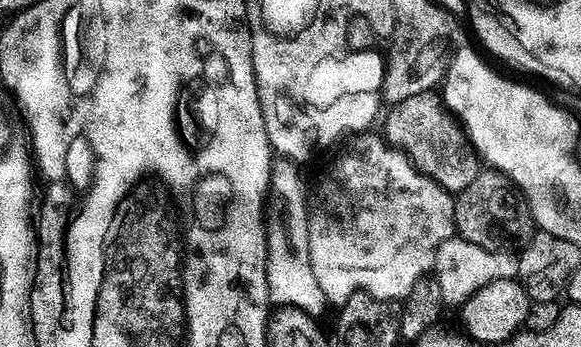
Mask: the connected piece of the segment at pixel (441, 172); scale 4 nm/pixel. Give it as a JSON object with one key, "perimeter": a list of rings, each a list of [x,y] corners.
{"perimeter":[[[434,90],[417,93],[417,97],[405,97],[405,101],[390,104],[389,110],[391,112],[388,115],[386,112],[381,119],[382,138],[403,152],[419,172],[452,193],[464,191],[479,176],[480,162],[469,150],[460,124],[445,110]]]}

